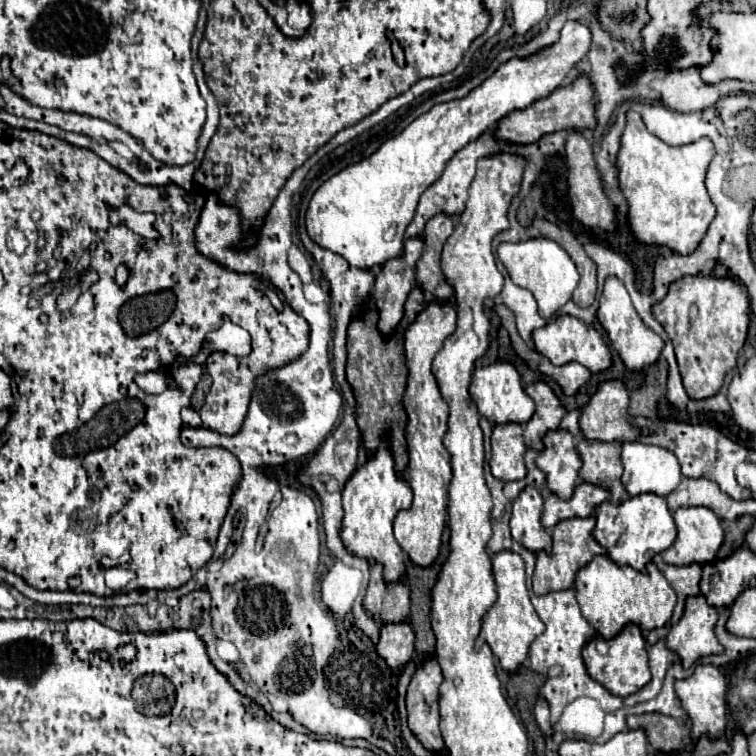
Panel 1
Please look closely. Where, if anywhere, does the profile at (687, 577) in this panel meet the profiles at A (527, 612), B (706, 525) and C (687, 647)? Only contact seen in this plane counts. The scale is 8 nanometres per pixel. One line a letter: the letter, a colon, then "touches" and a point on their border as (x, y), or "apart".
A: apart
B: touches (678, 565)
C: touches (685, 600)

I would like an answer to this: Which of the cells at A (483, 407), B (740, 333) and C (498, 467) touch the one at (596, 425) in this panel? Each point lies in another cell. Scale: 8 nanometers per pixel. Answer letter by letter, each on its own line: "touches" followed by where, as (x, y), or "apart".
A: apart
B: apart
C: apart

